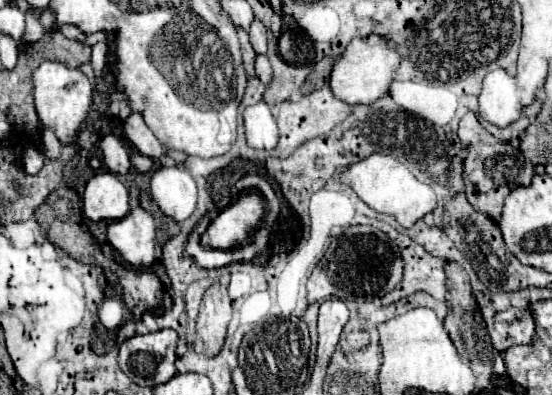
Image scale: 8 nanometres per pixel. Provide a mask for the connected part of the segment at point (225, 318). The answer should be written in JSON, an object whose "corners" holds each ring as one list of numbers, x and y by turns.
{"corners":[[216,281,204,293,200,315,196,319,194,351,198,355,214,357,220,353,230,317,232,317,232,301,228,297,228,289]]}

